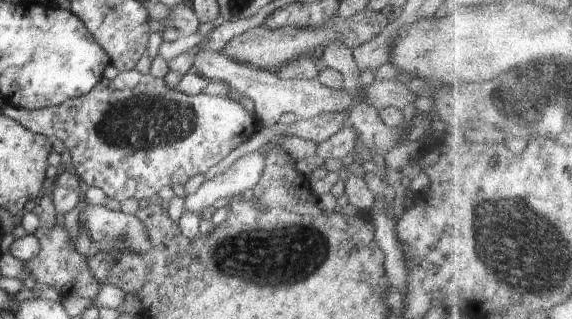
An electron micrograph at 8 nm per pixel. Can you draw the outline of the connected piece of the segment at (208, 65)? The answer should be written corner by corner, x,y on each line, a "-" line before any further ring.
199,50
193,58
193,70
207,77
211,81
221,81
228,84
231,89
238,90
242,95
253,100
254,112
263,127
272,127
279,123
282,114
295,115
298,119
307,120
319,114
338,113
351,110
353,98
344,88
333,90
323,86
317,79
289,79
279,78
272,70
261,69
243,64
222,52

